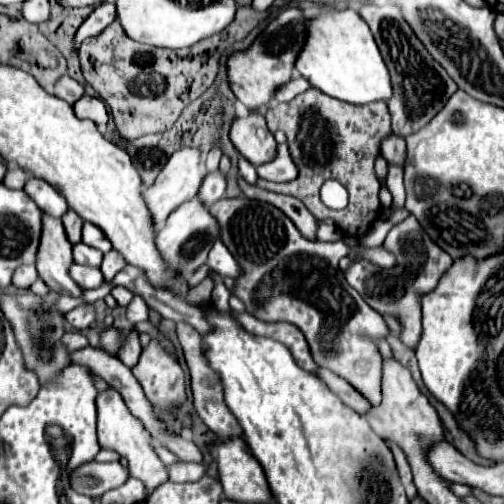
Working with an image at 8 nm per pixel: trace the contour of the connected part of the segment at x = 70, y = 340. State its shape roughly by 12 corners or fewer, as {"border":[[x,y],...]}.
{"border":[[66,332],[62,340],[70,352],[88,346],[80,332]]}

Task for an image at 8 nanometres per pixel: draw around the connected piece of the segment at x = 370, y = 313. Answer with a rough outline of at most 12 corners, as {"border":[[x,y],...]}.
{"border":[[250,198],[210,206],[242,264],[232,294],[262,322],[298,326],[318,368],[382,400],[388,326],[346,284],[353,252],[308,240]]}

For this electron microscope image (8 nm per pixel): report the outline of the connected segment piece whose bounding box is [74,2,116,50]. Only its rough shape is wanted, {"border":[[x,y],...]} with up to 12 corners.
{"border":[[104,2],[76,32],[74,48],[116,20],[116,6]]}

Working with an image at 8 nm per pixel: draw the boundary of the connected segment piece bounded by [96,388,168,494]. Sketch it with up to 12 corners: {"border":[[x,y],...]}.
{"border":[[114,388],[98,394],[98,444],[146,494],[168,480],[154,438]]}

